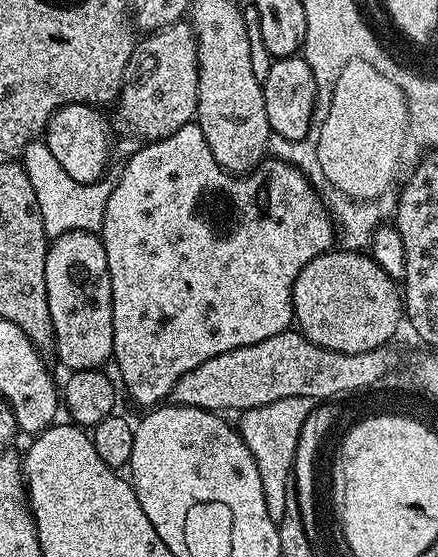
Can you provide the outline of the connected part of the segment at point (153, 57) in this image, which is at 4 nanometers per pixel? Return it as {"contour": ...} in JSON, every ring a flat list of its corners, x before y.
{"contour":[[178,22,144,37,145,41,138,43,135,55,131,61,132,67,141,68,129,79,124,81,121,94,115,101,117,116,121,124,129,132,142,136,142,141,152,142,162,140,175,130,190,123,197,114,197,99,199,98,199,58,197,57,197,33,189,22]]}

